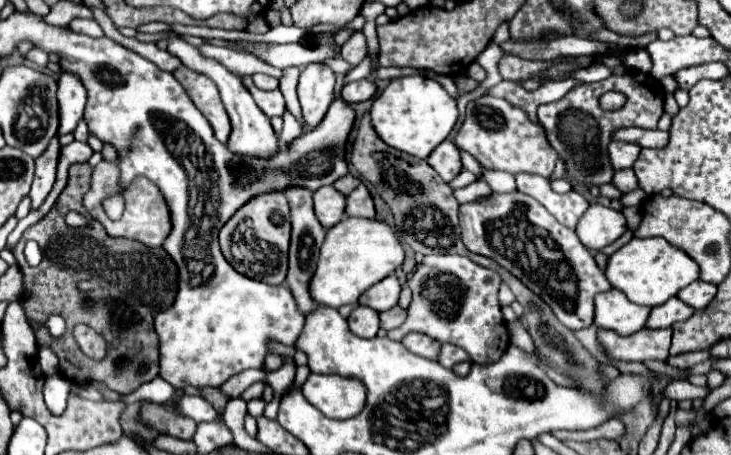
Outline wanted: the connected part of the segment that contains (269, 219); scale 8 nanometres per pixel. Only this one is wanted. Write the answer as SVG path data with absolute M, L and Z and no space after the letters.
M272 192L244 204L220 230L220 248L224 258L244 276L266 284L282 284L288 270L290 248L290 206L286 196Z

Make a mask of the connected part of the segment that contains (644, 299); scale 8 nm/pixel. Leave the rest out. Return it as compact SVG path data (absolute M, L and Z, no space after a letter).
M634 236L626 246L622 246L608 258L606 278L614 288L622 290L628 300L654 308L664 304L668 298L676 296L684 286L698 280L700 268L688 254L684 254L680 248L670 246L670 242L666 242L664 238Z

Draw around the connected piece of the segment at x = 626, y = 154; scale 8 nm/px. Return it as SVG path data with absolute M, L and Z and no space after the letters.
M612 140L610 142L610 160L612 160L612 166L616 170L634 166L634 162L640 156L640 150L642 148L638 144L630 144L630 142L624 142L624 140Z

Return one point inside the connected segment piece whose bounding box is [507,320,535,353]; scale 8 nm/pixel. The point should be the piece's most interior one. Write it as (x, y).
(519, 336)

